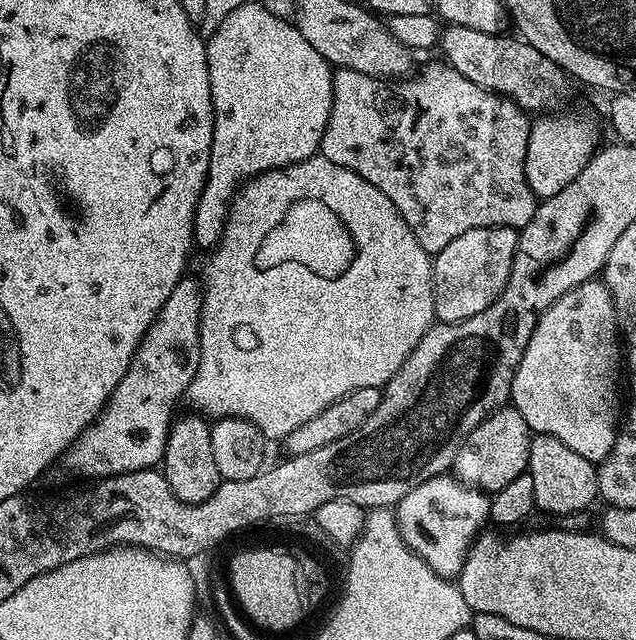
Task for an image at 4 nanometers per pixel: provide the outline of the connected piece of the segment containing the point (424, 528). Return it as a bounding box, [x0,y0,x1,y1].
[393,475,491,578]

